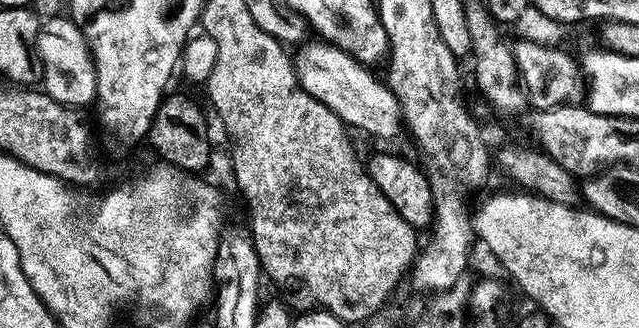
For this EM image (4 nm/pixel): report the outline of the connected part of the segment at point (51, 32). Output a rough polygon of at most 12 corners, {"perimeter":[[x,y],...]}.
{"perimeter":[[68,16],[43,19],[36,55],[42,90],[85,108],[96,62]]}

